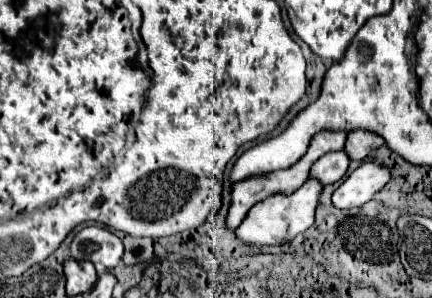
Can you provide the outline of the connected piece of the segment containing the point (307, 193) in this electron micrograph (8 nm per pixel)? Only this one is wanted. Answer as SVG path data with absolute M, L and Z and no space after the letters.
M307 180L299 190L295 190L289 196L269 196L263 202L255 204L249 214L245 216L243 224L235 230L237 240L241 240L247 246L275 246L275 244L285 244L291 242L297 234L305 232L313 222L315 222L315 208L321 192L321 184L317 180Z

